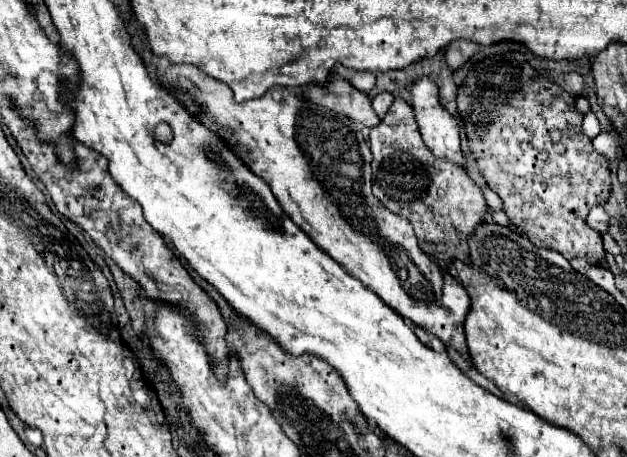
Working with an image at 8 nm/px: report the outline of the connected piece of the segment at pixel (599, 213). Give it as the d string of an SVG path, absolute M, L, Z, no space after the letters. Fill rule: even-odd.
M594 207L590 213L588 213L588 225L594 227L596 231L600 233L608 233L608 227L610 227L610 215L604 211L604 207Z

